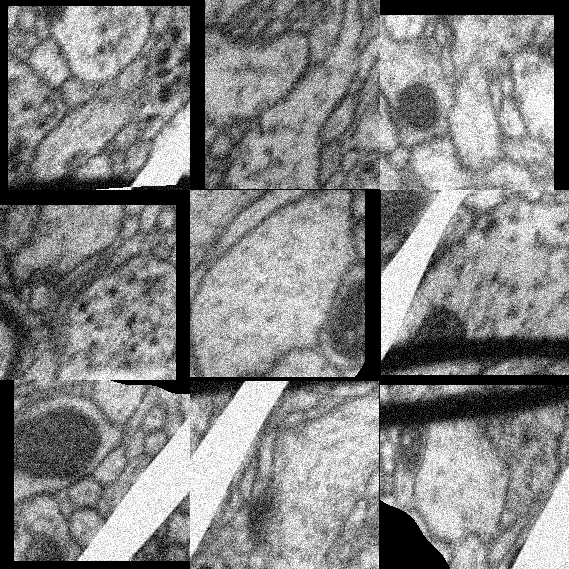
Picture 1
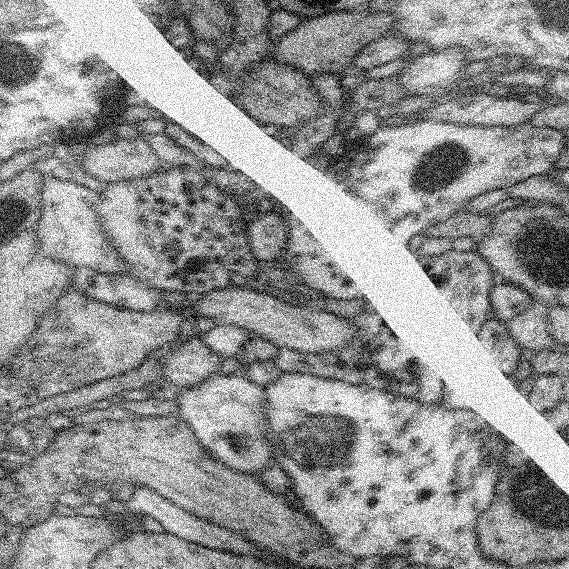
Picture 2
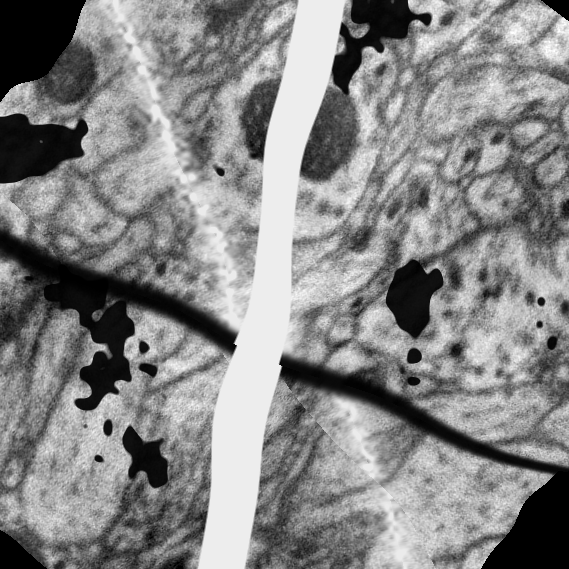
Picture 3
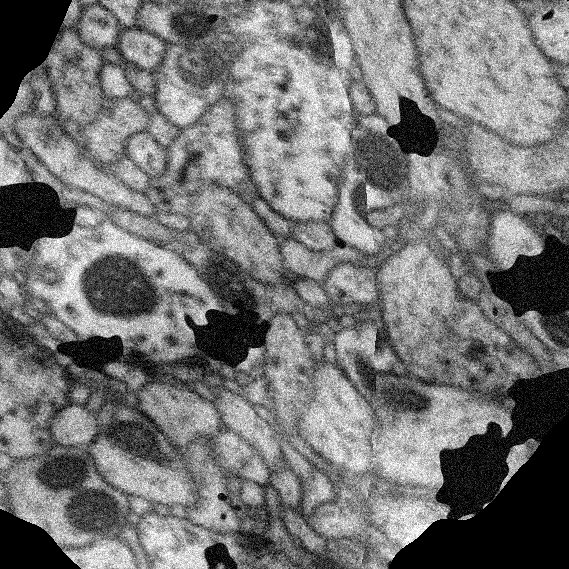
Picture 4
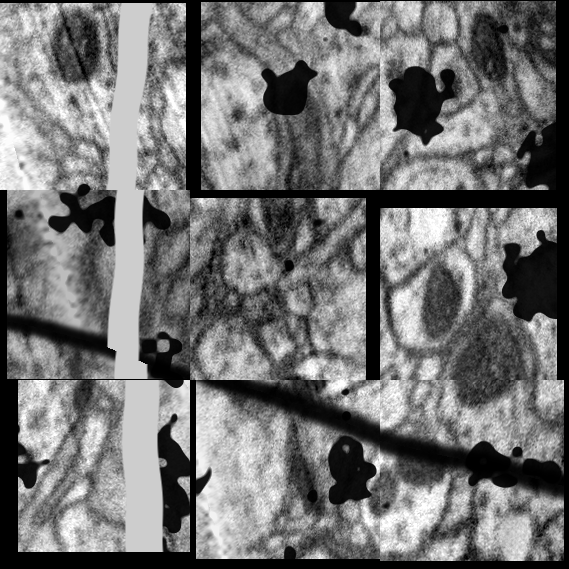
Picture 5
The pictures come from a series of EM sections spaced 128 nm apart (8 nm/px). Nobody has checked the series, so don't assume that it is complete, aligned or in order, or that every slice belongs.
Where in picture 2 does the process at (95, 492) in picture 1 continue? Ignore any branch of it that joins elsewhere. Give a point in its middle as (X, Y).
(505, 302)

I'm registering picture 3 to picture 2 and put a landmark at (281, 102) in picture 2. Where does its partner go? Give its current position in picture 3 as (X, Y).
(120, 185)

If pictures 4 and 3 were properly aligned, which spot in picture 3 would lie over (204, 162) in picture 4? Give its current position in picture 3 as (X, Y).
(441, 225)

